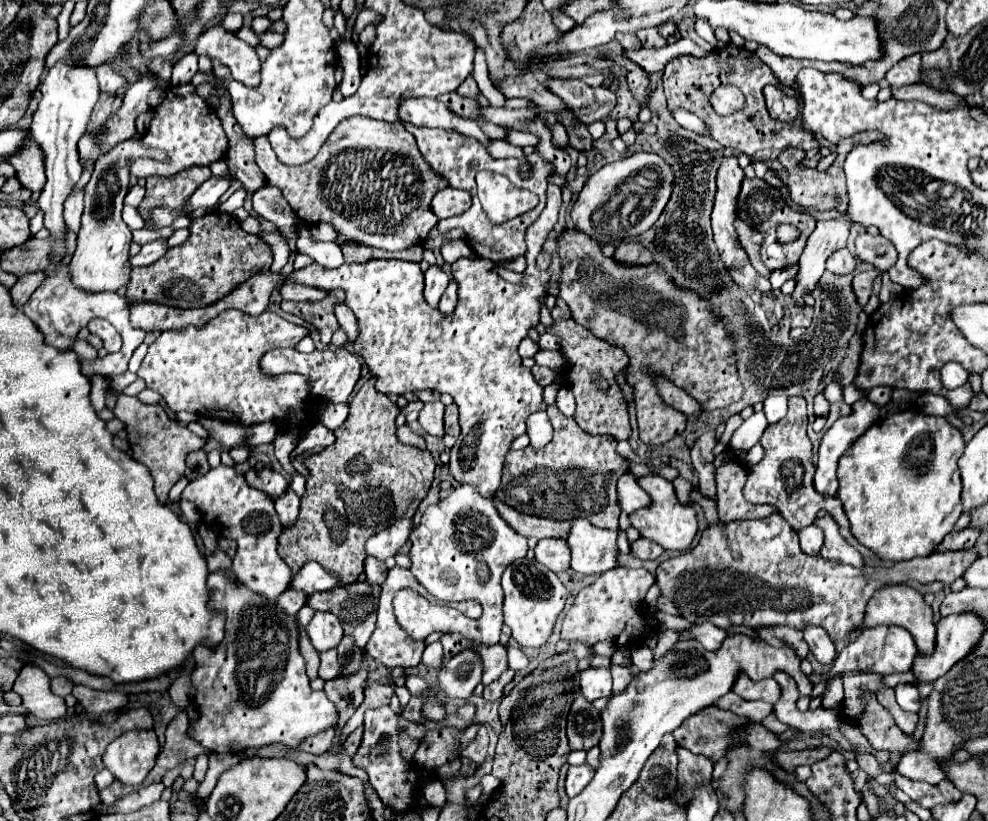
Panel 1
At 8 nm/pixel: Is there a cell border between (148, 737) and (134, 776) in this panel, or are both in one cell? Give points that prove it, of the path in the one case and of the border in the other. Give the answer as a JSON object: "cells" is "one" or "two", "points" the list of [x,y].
{"cells":"one","points":[[126,761]]}

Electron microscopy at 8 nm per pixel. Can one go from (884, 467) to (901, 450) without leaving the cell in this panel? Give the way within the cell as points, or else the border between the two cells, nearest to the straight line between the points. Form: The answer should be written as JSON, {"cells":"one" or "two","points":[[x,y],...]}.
{"cells":"one","points":[[889,456]]}

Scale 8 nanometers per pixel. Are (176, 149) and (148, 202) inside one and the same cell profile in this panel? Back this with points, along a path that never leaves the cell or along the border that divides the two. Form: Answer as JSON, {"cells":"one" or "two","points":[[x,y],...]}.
{"cells":"two","points":[[146,179],[149,176],[156,175],[164,177],[174,176],[177,172],[192,168],[194,165],[209,167]]}

